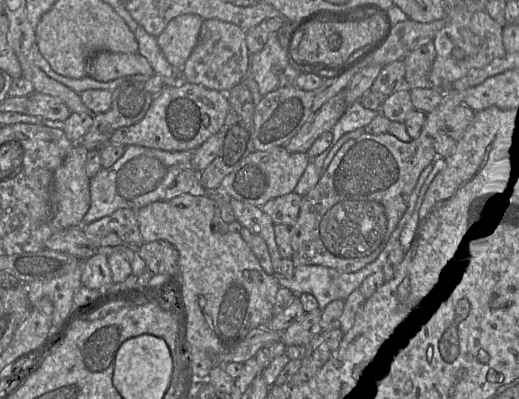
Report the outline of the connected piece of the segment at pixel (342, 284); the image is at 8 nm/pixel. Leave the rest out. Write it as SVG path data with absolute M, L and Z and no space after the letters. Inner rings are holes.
M381 251L373 262L356 272L342 272L322 265L300 265L295 267L291 278L276 273L275 276L280 286L290 289L295 295L312 294L323 310L333 300L346 300L367 276L382 270L389 255L386 252Z

